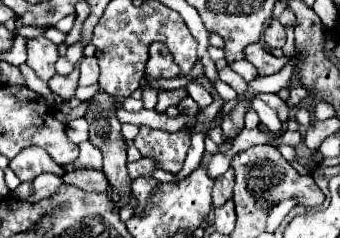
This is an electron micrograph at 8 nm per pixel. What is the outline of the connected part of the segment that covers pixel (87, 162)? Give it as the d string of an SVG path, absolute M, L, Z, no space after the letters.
M84 141L82 145L80 145L80 157L78 157L78 161L76 163L72 163L72 165L66 165L64 169L66 171L74 171L76 167L102 167L102 153L90 143L90 141Z

